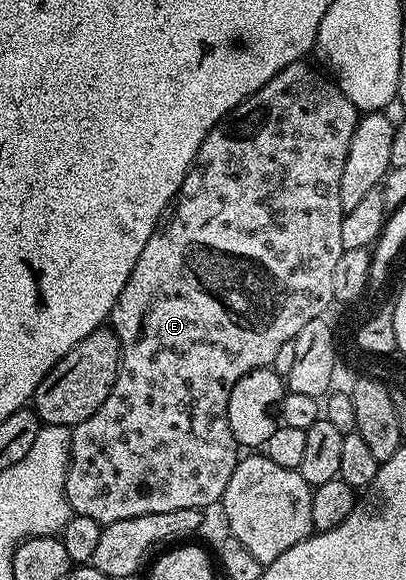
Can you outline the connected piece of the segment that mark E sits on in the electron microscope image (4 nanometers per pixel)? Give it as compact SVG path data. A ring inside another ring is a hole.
M306 64L284 67L284 71L268 79L260 91L241 101L219 125L208 131L184 183L178 188L177 197L163 213L148 243L144 243L144 251L140 251L140 259L136 259L136 267L132 267L132 275L128 275L128 283L124 283L124 291L120 291L108 318L109 328L114 330L120 343L120 363L114 386L108 391L108 399L100 403L96 415L88 415L84 423L73 426L70 434L66 498L75 514L88 515L88 519L96 519L103 526L140 515L185 509L206 511L209 505L217 506L240 460L240 446L232 435L232 427L228 427L228 399L232 395L232 387L236 387L244 375L273 366L276 351L280 351L284 343L293 341L304 323L312 323L312 319L322 317L335 300L332 273L343 251L340 243L344 212L340 203L340 175L344 175L344 159L348 159L348 143L352 143L352 131L356 131L360 111L338 90L329 76L321 77Z

